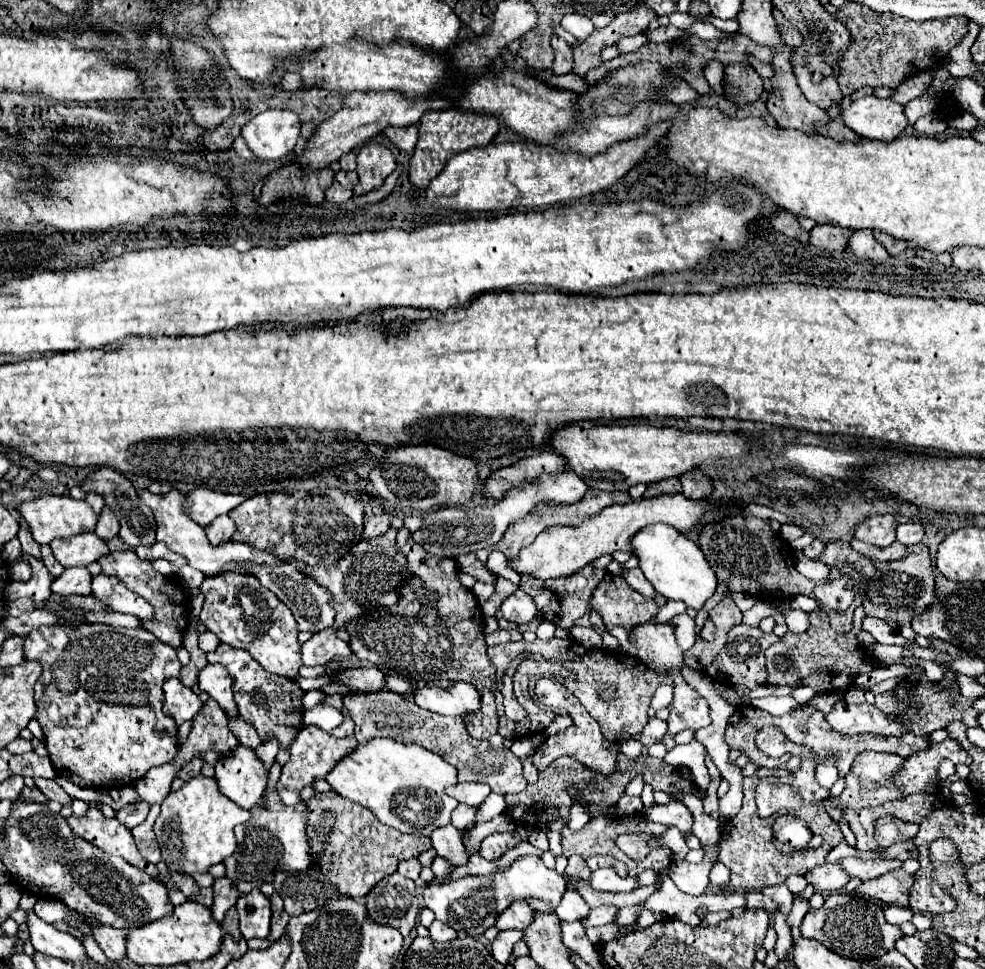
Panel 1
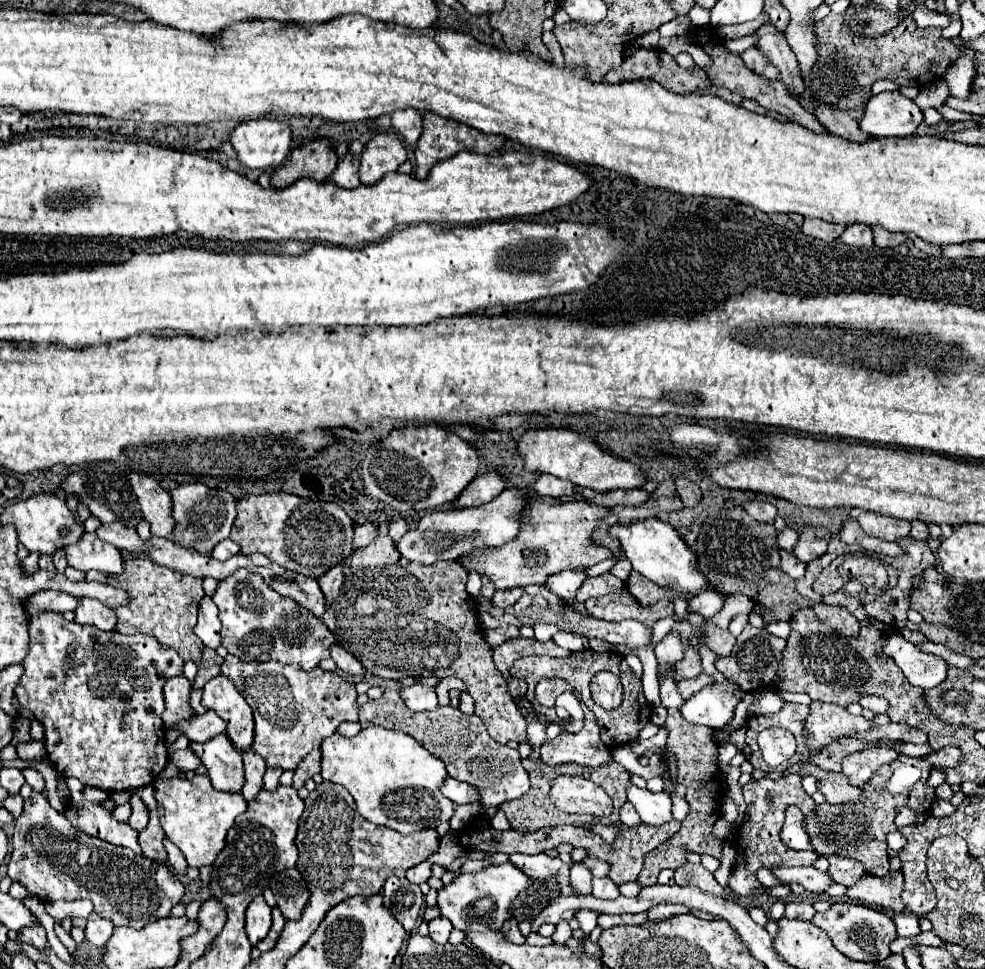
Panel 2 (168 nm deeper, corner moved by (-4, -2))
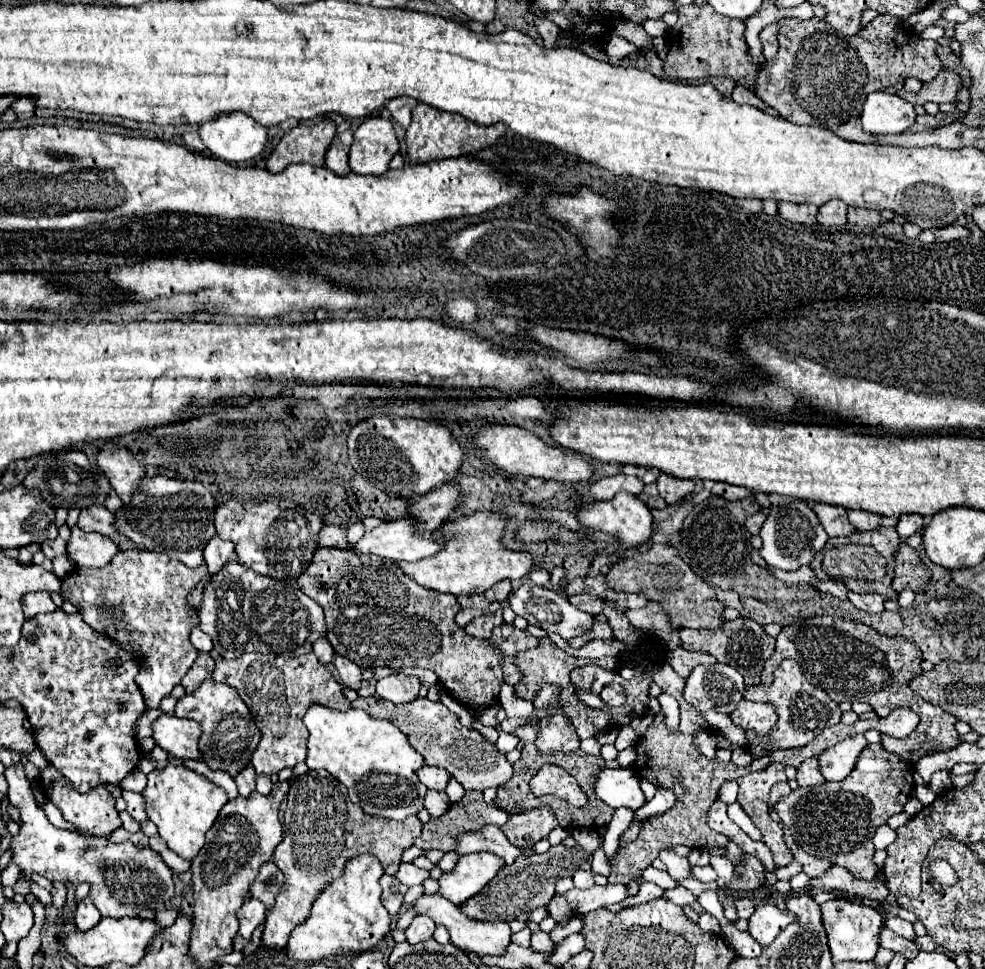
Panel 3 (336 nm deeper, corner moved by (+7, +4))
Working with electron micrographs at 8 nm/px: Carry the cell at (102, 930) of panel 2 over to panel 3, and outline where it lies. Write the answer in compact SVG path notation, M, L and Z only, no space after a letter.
M85 898L85 900L81 900L81 902L77 904L75 924L77 924L77 930L79 930L79 932L87 932L87 930L91 930L93 926L97 926L99 918L101 918L101 914L99 914L99 910L95 908L95 904L93 904L91 900Z

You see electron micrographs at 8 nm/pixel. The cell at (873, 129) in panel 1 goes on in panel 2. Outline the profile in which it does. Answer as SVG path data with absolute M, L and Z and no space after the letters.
M880 92L866 104L860 130L874 138L904 138L914 134L922 120L922 110L914 100L900 92Z

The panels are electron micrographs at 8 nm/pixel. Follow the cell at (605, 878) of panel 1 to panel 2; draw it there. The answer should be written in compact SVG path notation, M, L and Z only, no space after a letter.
M604 876L604 878L594 878L594 880L592 880L592 896L594 896L594 898L602 898L602 900L618 898L618 896L620 896L618 884L614 884L608 876Z

